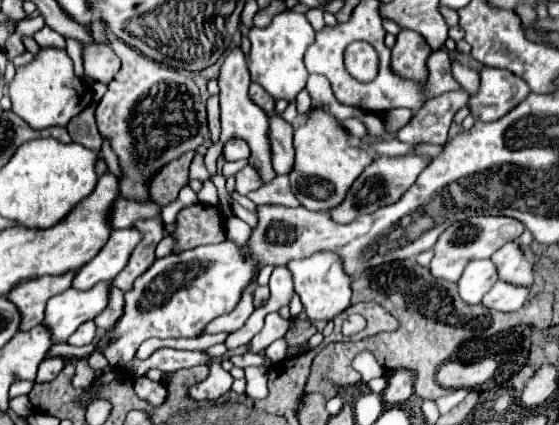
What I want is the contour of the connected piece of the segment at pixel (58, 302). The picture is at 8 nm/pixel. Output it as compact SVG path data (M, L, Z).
M101 282L91 290L65 290L53 296L45 308L43 326L49 330L53 342L65 342L81 322L93 320L105 308L105 294L111 282Z

